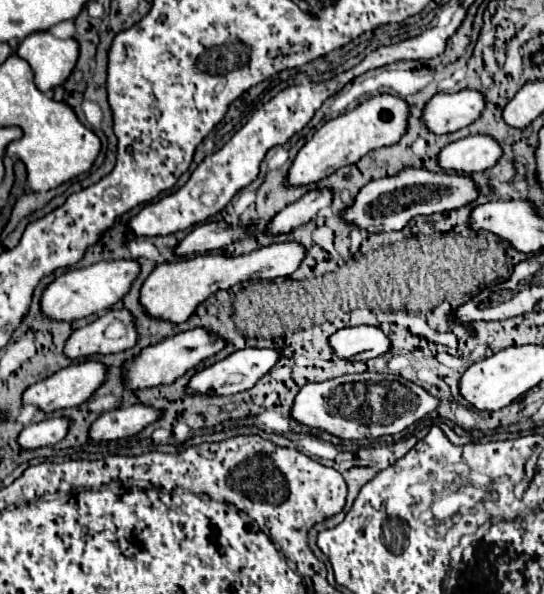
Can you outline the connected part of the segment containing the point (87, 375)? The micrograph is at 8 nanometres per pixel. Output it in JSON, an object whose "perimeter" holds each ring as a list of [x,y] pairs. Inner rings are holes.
{"perimeter":[[[86,360],[82,364],[72,364],[52,376],[48,376],[42,382],[32,384],[32,388],[28,388],[22,396],[22,404],[32,404],[36,408],[40,408],[42,412],[50,414],[54,410],[62,410],[62,408],[72,408],[72,406],[80,406],[82,402],[86,402],[92,392],[104,382],[106,376],[106,368],[104,364],[96,362],[96,360]]]}

